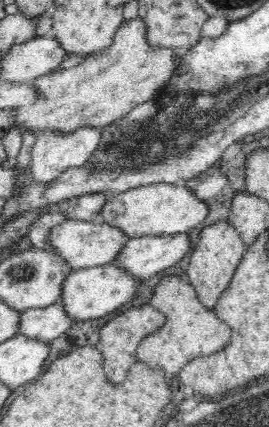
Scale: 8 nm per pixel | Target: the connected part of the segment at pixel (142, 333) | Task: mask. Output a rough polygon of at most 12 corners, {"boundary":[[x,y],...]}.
{"boundary":[[149,303],[99,330],[105,376],[126,382],[140,341],[165,316]]}

